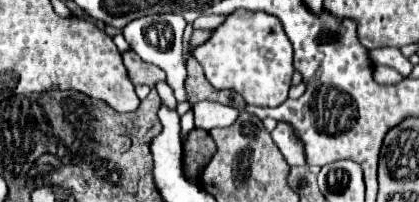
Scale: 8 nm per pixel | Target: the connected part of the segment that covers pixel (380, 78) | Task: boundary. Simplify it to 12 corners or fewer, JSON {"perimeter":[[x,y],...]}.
{"perimeter":[[375,67],[379,85],[395,85],[403,79],[389,67]]}

